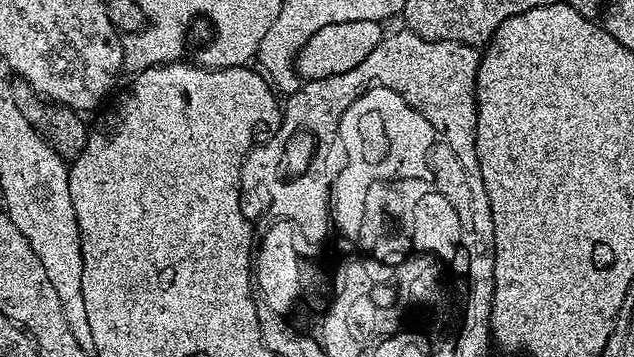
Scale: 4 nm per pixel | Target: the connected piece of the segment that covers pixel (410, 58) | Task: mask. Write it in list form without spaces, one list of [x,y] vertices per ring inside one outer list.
[[[409,29],[385,37],[366,59],[358,63],[360,73],[376,73],[376,81],[396,85],[412,97],[412,102],[424,106],[428,116],[448,134],[457,151],[471,158],[476,151],[477,107],[476,79],[481,54],[475,46],[450,40],[426,40]]]

